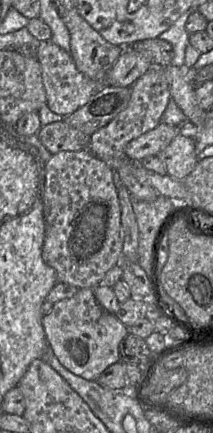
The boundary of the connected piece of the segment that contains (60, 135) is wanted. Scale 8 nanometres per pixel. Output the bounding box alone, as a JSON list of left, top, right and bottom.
[37,120,90,155]

